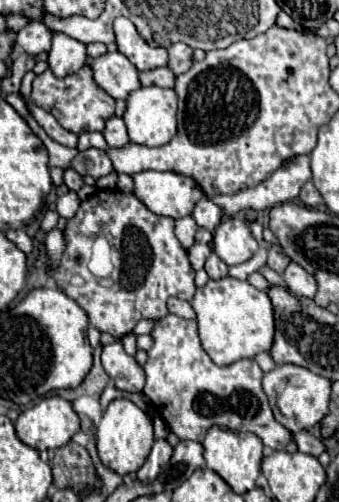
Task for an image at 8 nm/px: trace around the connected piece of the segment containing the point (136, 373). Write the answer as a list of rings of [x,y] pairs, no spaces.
[[[118,340],[102,348],[102,366],[118,390],[140,392],[144,388],[144,368],[134,356],[124,352],[124,346]]]

